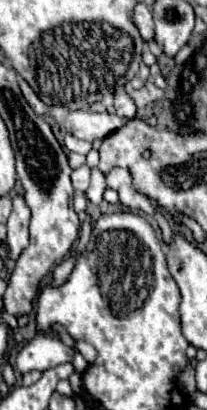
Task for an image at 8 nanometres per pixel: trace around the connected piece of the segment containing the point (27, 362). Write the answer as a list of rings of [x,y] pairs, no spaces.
[[[38,335],[30,343],[26,343],[16,355],[16,369],[20,373],[28,373],[32,369],[46,371],[50,367],[70,363],[74,357],[74,349],[62,343],[56,337]]]

